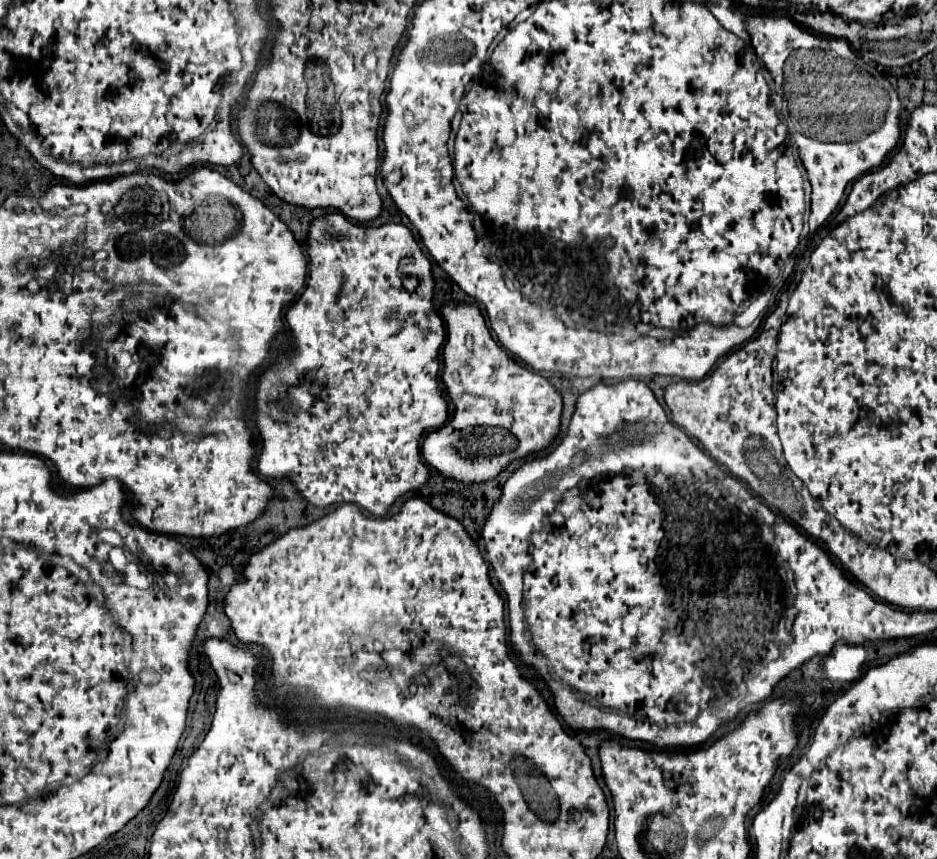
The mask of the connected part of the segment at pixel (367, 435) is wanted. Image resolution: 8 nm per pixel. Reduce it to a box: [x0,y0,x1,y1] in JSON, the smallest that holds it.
[251,213,448,517]

